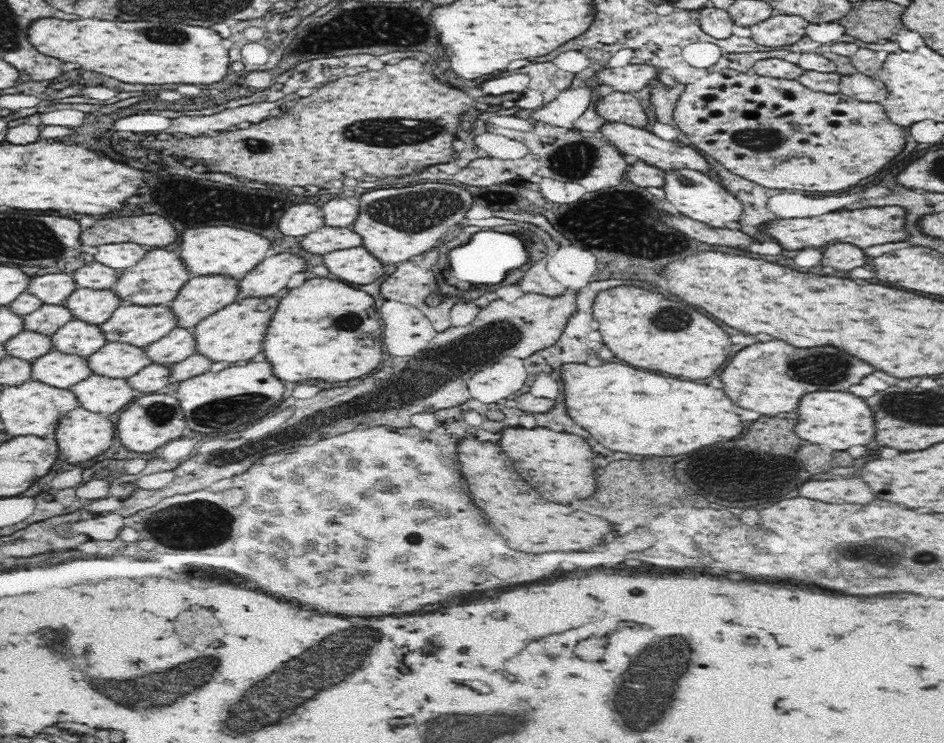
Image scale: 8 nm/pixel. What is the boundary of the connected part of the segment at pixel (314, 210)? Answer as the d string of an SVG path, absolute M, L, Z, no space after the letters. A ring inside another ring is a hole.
M311 203L296 204L286 210L286 214L280 218L278 228L286 236L294 236L299 239L324 226L324 213L320 205Z

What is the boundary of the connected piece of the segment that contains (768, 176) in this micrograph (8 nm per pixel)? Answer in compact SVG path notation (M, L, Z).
M731 68L720 70L720 72L712 72L708 76L708 80L704 82L696 82L686 86L684 92L680 95L675 109L673 110L673 120L676 122L677 129L680 133L684 133L689 144L694 146L699 152L704 152L715 158L722 166L726 167L730 172L747 178L760 186L765 186L770 189L777 189L780 191L793 191L793 190L807 190L808 192L840 192L846 190L850 186L856 186L858 182L872 176L874 172L878 172L880 168L884 168L894 156L898 156L904 150L904 128L894 124L885 113L885 109L881 103L876 102L860 102L859 100L851 99L845 94L836 93L828 94L822 91L814 91L802 86L801 82L794 79L786 78L768 78L749 72L742 74L736 72Z

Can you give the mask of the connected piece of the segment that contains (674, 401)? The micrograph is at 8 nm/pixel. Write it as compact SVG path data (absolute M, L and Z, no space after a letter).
M580 363L564 364L560 370L560 381L568 414L602 446L616 452L642 456L678 456L694 452L702 446L710 446L714 442L726 442L730 438L736 438L744 430L740 416L734 414L734 402L730 402L730 398L722 390L706 384L676 380L622 364L604 364L600 368L594 368L594 365L580 366Z

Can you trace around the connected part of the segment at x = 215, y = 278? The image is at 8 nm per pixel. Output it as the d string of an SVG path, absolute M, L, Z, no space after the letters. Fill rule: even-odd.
M228 274L192 276L170 302L169 307L177 318L178 327L192 330L203 318L238 300L238 294L239 281L237 278L230 278Z

